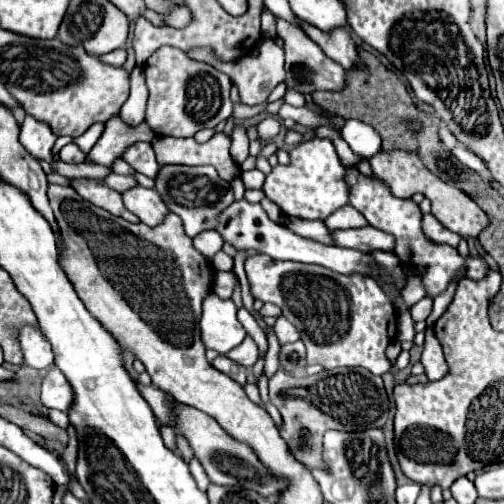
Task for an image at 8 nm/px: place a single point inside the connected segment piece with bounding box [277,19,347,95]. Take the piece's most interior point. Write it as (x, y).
(308, 69)

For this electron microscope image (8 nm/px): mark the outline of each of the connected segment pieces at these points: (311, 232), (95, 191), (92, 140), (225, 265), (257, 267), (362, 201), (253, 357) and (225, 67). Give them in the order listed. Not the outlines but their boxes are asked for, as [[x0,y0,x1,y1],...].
[[283,217,333,245],[73,179,139,221],[74,123,103,153],[211,251,233,271],[245,255,397,375],[345,167,489,299],[227,335,259,367],[189,37,285,105]]

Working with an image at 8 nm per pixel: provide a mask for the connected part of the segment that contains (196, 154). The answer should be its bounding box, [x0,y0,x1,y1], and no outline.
[151,133,241,181]

